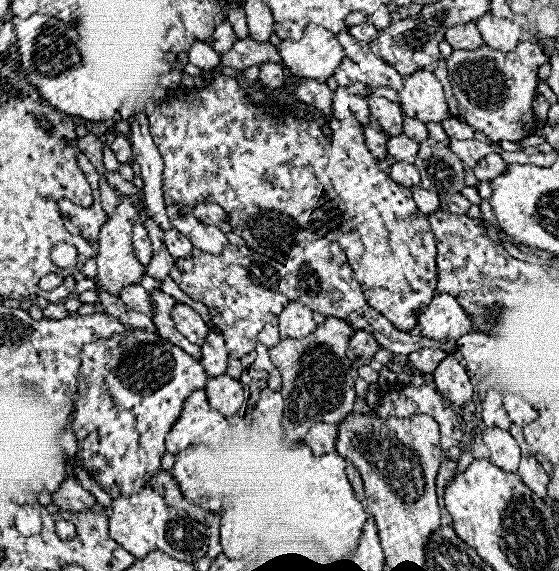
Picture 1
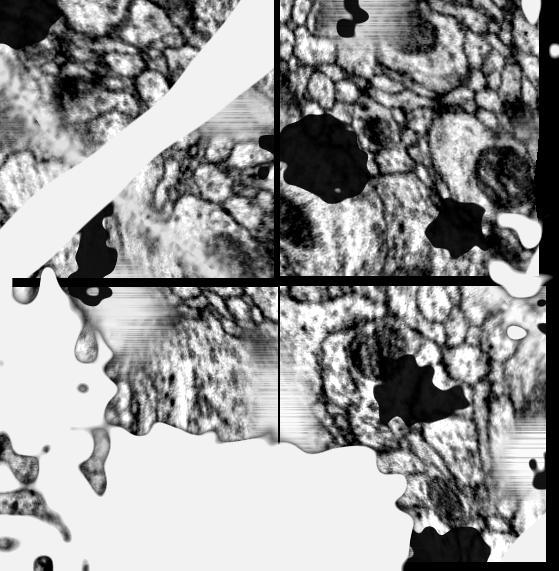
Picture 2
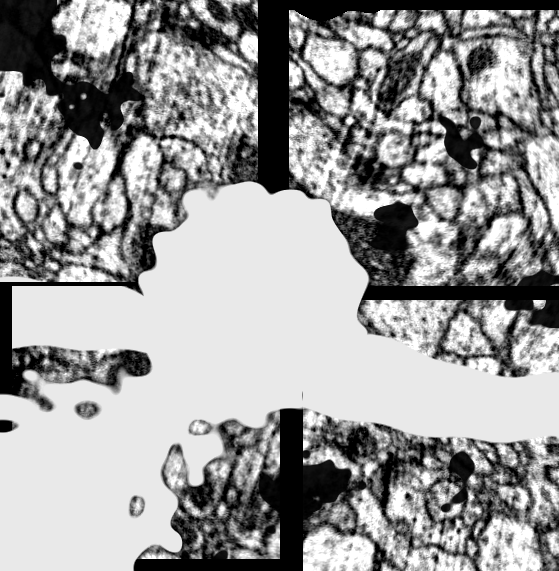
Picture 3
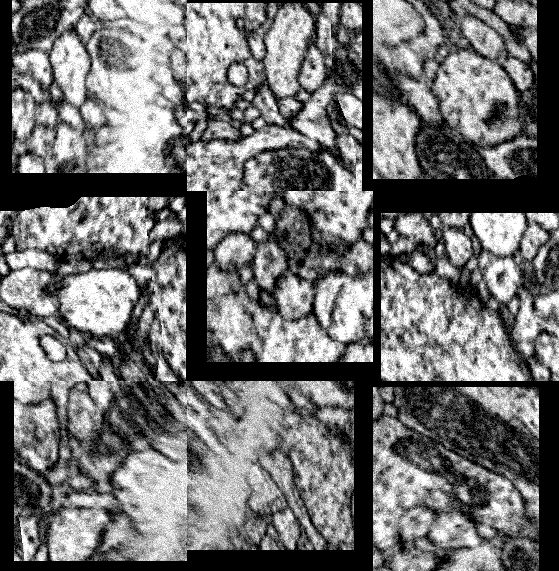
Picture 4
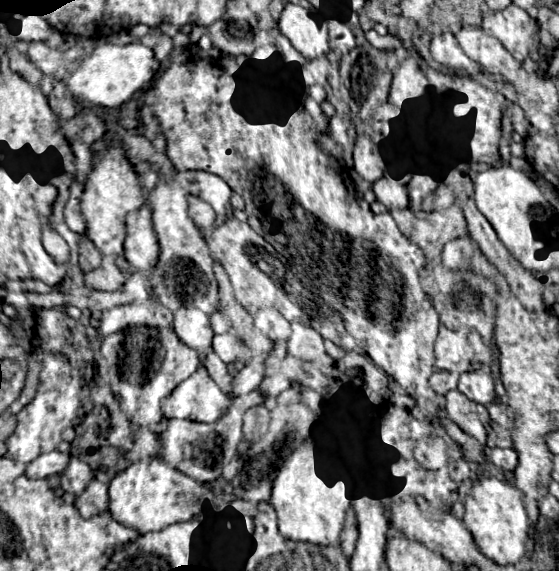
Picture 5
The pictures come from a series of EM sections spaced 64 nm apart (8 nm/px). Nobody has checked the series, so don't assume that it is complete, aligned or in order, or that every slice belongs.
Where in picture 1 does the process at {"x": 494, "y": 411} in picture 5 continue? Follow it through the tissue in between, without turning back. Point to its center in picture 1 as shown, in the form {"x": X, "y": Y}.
{"x": 493, "y": 413}

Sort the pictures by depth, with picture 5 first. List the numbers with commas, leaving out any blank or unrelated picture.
5, 3, 4, 2, 1

